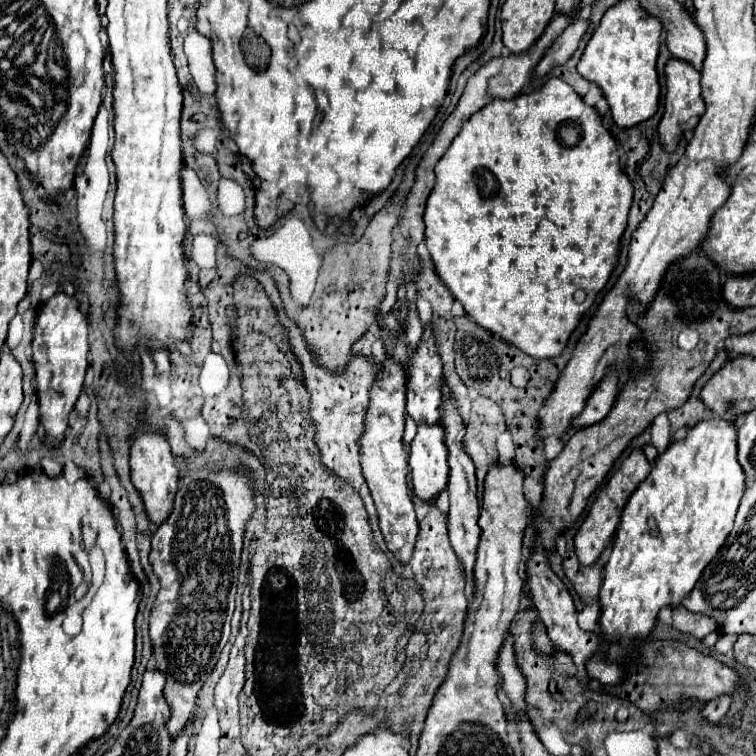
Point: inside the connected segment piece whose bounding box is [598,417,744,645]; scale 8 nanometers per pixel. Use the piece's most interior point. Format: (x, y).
(674, 524)

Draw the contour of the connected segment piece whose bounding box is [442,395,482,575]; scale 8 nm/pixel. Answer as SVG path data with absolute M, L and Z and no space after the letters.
M452 395L444 397L444 413L442 413L442 423L444 423L444 443L448 449L448 465L450 465L450 479L448 479L448 493L450 493L450 511L448 511L448 535L450 535L450 545L454 553L458 555L460 563L464 569L468 569L468 575L472 575L474 561L476 561L476 549L480 543L480 525L478 525L478 497L476 497L476 469L470 459L470 455L464 451L464 433L466 425L460 417L456 399Z

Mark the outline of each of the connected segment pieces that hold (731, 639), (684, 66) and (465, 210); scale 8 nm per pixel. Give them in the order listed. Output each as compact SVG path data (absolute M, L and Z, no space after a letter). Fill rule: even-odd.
M722 635L720 639L718 639L718 643L714 645L714 649L718 651L718 653L730 653L732 651L732 647L734 647L734 643L736 643L736 635Z
M670 59L668 65L666 65L666 111L664 111L664 117L658 125L658 137L660 137L660 143L662 147L672 153L676 147L678 147L678 141L680 141L680 135L686 131L686 129L694 129L698 119L702 117L704 113L704 103L702 103L702 97L700 97L700 73L696 69L692 69L692 65L688 65L686 61L678 61L678 59Z
M548 79L548 83L532 95L518 95L512 101L496 99L488 103L484 109L480 109L478 113L474 113L464 123L456 139L452 141L446 155L438 161L438 165L434 167L434 173L436 173L436 183L426 203L424 223L426 223L426 247L430 251L430 257L436 265L436 273L442 279L442 283L450 289L454 299L458 299L464 305L466 313L486 331L504 337L508 343L528 353L530 357L536 357L536 359L558 357L562 349L566 347L572 331L576 329L580 317L587 313L588 307L594 303L596 295L604 289L612 271L618 265L620 237L626 229L626 219L628 219L628 211L630 211L632 195L634 195L630 179L620 169L616 143L612 135L604 129L598 111L590 105L584 105L584 101L574 93L574 89L568 83L560 79ZM576 289L584 289L588 293L586 303L574 301L572 295Z

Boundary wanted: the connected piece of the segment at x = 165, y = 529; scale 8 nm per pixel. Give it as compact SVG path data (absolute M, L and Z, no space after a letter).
M188 471L188 475L182 479L180 491L176 493L176 501L174 501L174 511L168 517L168 521L164 521L164 525L160 525L156 529L156 533L152 535L152 551L150 551L150 565L160 581L160 591L158 597L152 605L150 611L150 639L152 639L152 649L154 649L154 657L156 657L156 669L166 677L166 685L164 685L164 699L170 705L170 721L166 725L170 739L176 739L186 727L186 723L192 719L194 711L196 711L196 695L202 689L202 685L206 683L206 679L210 677L214 665L218 663L220 651L226 645L228 637L230 637L230 619L234 613L234 593L236 593L236 581L238 581L238 565L240 565L240 551L242 551L242 535L244 535L244 525L248 523L248 519L252 517L254 511L254 481L250 479L250 475L246 471Z

